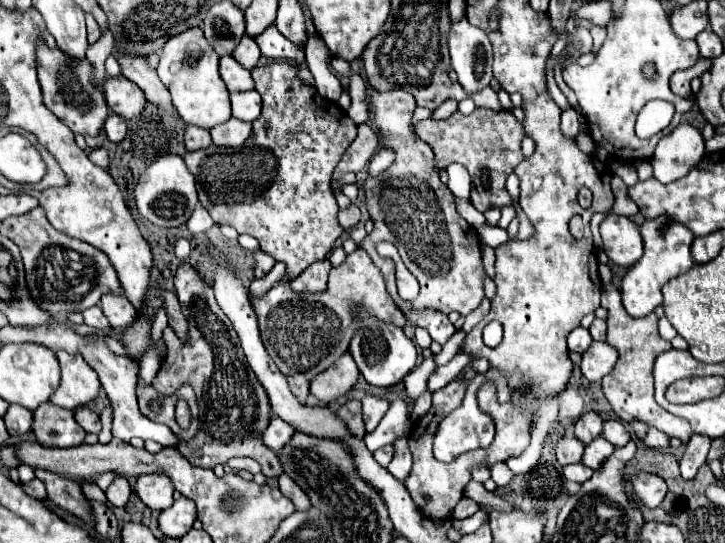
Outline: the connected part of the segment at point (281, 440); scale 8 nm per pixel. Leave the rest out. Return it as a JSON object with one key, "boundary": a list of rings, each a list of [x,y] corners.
{"boundary":[[[270,416],[270,424],[266,432],[262,432],[262,444],[266,444],[272,450],[280,450],[294,436],[294,432],[296,430],[290,424],[286,424],[282,418]]]}

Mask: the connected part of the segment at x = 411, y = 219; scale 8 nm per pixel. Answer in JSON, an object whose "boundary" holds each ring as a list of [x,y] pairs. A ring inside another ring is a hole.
{"boundary":[[[376,90],[372,92],[372,112],[376,116],[378,130],[384,136],[384,146],[396,152],[396,160],[386,172],[376,178],[368,178],[364,184],[366,208],[370,212],[370,218],[374,218],[374,230],[362,240],[360,246],[368,254],[378,256],[376,244],[384,240],[392,242],[398,248],[406,268],[420,282],[420,296],[414,302],[402,300],[396,288],[388,286],[390,296],[404,314],[414,310],[420,312],[426,308],[434,308],[442,314],[470,314],[484,300],[484,268],[480,258],[480,240],[478,234],[462,220],[462,216],[456,214],[454,196],[440,182],[438,170],[434,168],[432,148],[412,134],[410,120],[414,108],[414,96],[404,90],[392,90],[384,94]],[[440,298],[442,302],[448,302],[448,306],[432,304],[440,302]]]}

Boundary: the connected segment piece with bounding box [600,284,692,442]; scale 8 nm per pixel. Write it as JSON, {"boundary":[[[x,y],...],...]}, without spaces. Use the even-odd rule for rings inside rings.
{"boundary":[[[604,284],[602,286],[602,308],[608,310],[608,338],[606,342],[610,346],[614,346],[618,350],[618,362],[614,366],[614,370],[602,378],[602,390],[606,394],[606,400],[610,402],[612,410],[618,414],[618,418],[622,422],[634,422],[640,420],[656,430],[662,430],[668,436],[676,436],[682,442],[688,442],[692,436],[692,428],[690,424],[686,424],[686,420],[666,412],[664,408],[660,408],[654,400],[654,380],[652,380],[652,366],[654,360],[660,352],[666,352],[672,348],[670,342],[662,340],[658,334],[658,316],[652,312],[644,318],[632,318],[626,314],[622,300],[620,300],[620,292],[614,284]]]}

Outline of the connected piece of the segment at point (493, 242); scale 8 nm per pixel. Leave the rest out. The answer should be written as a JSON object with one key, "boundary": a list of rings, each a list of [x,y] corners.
{"boundary":[[[484,224],[482,228],[478,228],[478,234],[480,234],[482,244],[494,246],[494,248],[500,246],[500,244],[504,244],[504,242],[508,242],[506,230],[502,230],[502,228],[498,228],[498,226],[488,226],[488,224]]]}

